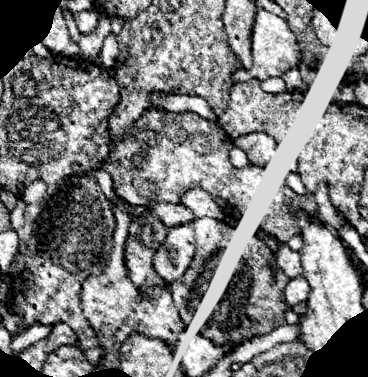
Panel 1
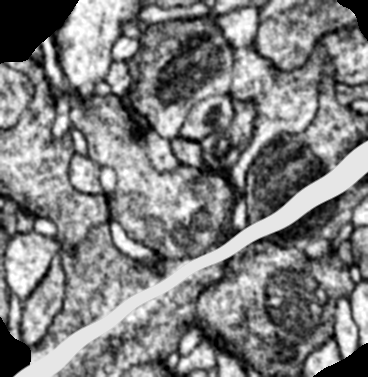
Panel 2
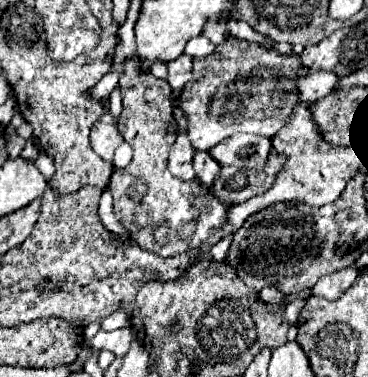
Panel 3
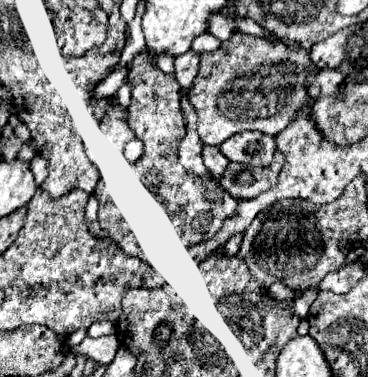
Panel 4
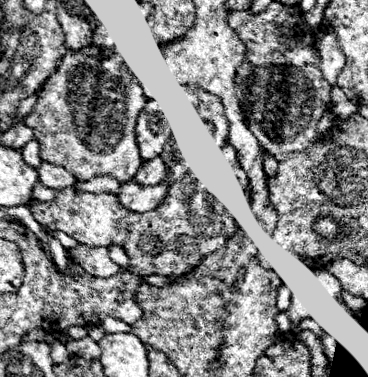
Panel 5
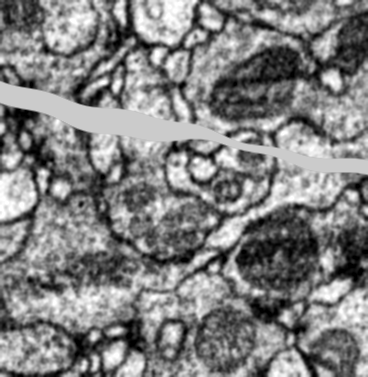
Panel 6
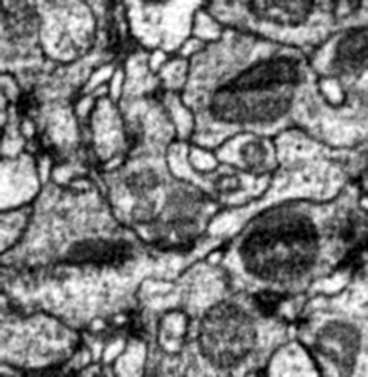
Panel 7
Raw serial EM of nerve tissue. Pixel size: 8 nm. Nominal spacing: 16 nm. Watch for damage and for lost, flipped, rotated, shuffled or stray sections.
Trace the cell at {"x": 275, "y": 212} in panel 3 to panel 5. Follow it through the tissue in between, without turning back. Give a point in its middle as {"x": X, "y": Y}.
{"x": 282, "y": 94}

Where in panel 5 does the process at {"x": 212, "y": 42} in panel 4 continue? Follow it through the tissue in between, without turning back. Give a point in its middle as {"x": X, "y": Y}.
{"x": 31, "y": 154}

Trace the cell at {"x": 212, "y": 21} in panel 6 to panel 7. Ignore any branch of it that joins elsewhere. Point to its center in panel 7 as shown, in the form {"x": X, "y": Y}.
{"x": 205, "y": 27}

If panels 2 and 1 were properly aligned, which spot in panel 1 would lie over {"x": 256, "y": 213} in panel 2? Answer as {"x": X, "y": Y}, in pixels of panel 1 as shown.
{"x": 90, "y": 189}

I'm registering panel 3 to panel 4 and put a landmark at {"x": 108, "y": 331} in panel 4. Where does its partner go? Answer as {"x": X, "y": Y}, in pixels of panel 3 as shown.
{"x": 122, "y": 324}

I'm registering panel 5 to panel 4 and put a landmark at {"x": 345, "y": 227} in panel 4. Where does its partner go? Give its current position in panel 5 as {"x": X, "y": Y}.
{"x": 275, "y": 37}

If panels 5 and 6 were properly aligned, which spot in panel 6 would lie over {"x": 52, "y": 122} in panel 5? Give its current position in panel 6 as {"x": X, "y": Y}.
{"x": 234, "y": 47}

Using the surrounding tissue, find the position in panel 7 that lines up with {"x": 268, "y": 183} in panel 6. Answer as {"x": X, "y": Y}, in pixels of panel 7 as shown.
{"x": 269, "y": 178}

